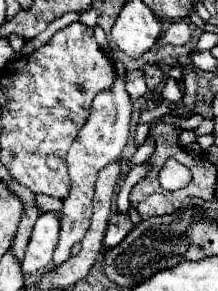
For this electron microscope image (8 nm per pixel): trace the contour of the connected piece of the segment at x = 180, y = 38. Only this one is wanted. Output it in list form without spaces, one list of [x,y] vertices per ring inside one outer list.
[[[175,21],[159,39],[161,45],[185,45],[191,41],[191,27],[187,21]]]

